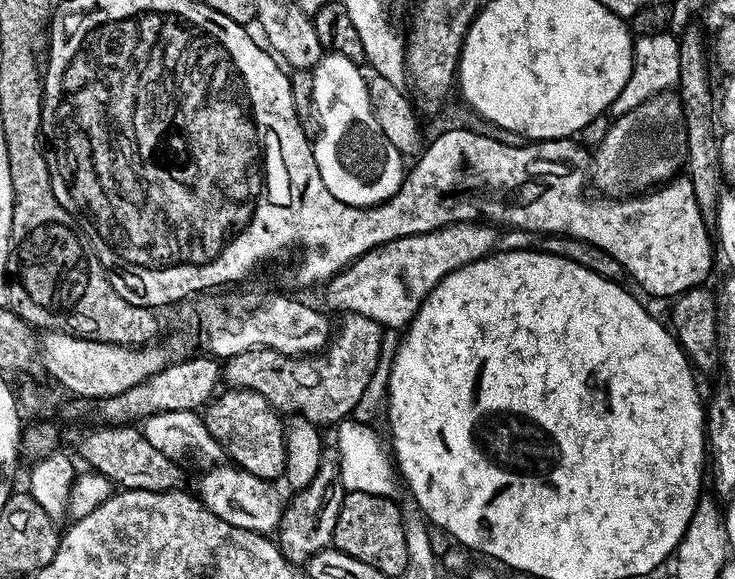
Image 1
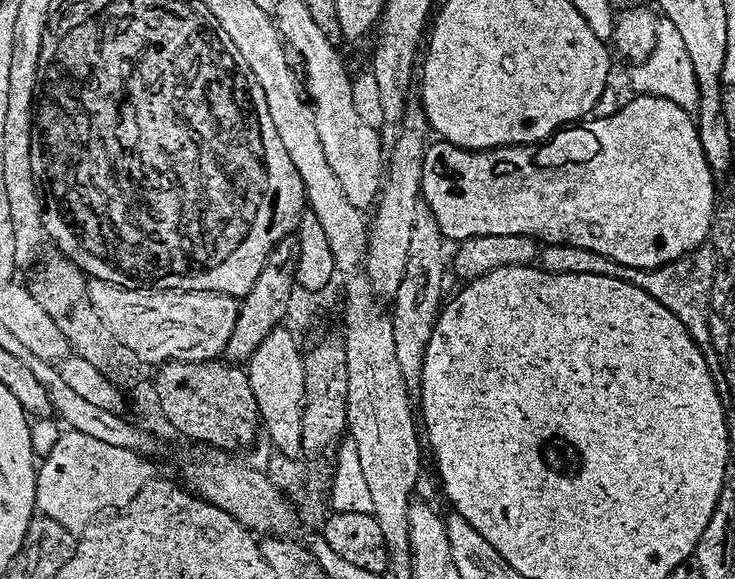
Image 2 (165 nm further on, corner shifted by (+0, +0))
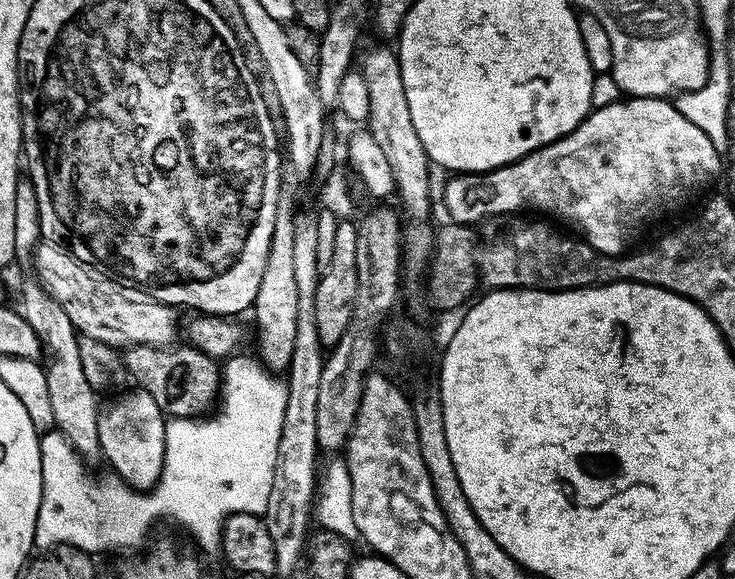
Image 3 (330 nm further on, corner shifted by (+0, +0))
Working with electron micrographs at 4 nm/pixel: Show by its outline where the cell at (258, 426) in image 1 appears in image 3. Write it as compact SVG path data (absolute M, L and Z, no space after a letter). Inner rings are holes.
M134 344L123 353L123 358L128 367L129 377L141 389L150 393L165 417L190 416L199 418L217 403L220 395L222 368L215 359L200 352L197 348L178 347Z

